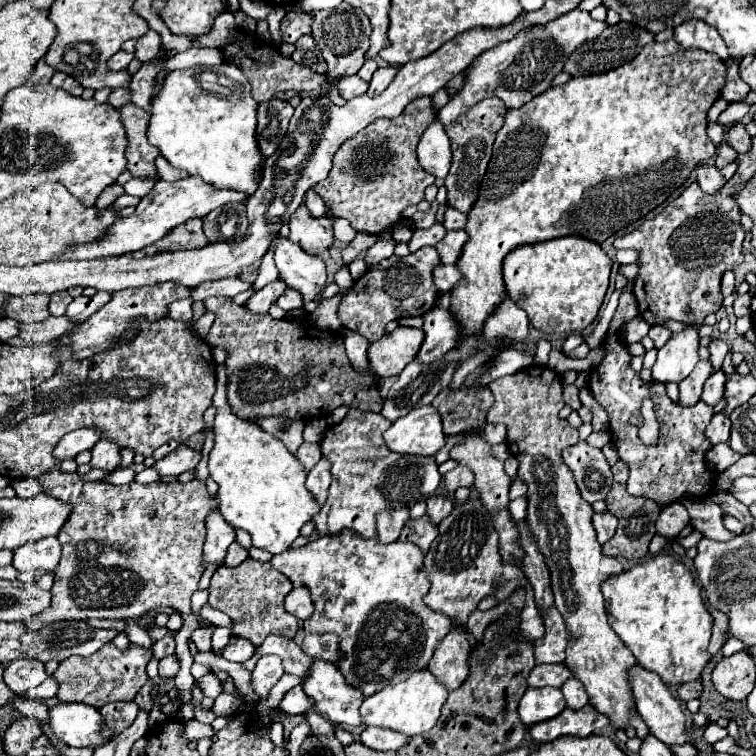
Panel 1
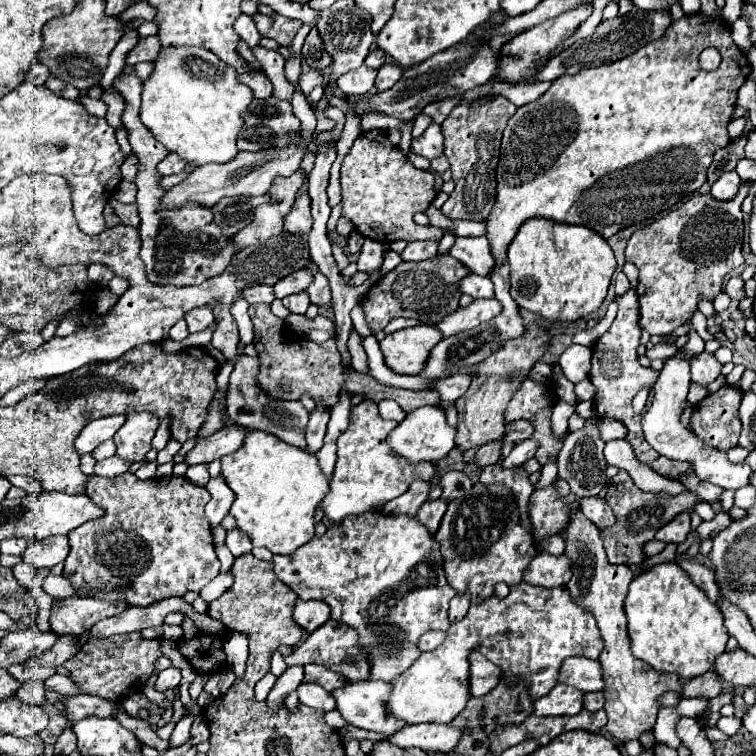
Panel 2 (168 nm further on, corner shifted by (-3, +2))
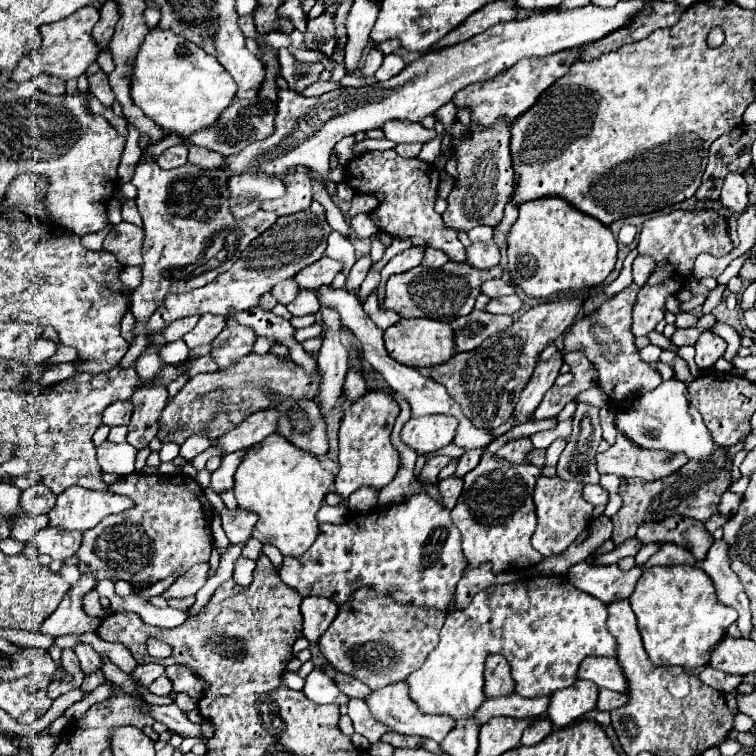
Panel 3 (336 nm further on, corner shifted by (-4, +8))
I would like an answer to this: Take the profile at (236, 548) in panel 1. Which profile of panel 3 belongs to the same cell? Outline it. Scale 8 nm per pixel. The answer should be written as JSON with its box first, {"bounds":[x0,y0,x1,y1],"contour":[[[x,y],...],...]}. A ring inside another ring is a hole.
{"bounds":[204,488,258,544],"contour":[[[206,488],[204,492],[206,492],[206,498],[212,504],[214,512],[220,514],[222,528],[224,528],[230,544],[244,544],[250,538],[250,534],[252,534],[252,530],[254,530],[254,526],[258,522],[256,512],[248,512],[248,510],[242,510],[242,508],[228,510],[224,506],[222,498],[212,488]]]}

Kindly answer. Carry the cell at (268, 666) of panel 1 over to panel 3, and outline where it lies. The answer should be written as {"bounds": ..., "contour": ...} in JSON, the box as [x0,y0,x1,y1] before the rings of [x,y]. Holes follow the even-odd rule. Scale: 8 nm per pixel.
{"bounds":[320,586,444,690],"contour":[[[364,586],[354,592],[350,602],[340,606],[336,620],[320,638],[320,652],[338,672],[354,676],[372,690],[378,690],[406,682],[406,678],[424,664],[426,656],[438,644],[444,618],[444,610],[400,604],[376,592],[372,586]]]}

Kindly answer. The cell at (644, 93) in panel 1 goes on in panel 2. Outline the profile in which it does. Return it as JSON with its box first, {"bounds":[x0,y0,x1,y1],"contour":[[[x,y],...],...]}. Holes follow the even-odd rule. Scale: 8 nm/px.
{"bounds":[485,14,749,266],"contour":[[[691,14],[691,16],[681,18],[679,22],[673,22],[659,40],[643,46],[635,54],[631,54],[627,58],[621,58],[619,62],[613,62],[613,64],[607,64],[607,66],[587,68],[587,70],[581,70],[577,74],[565,74],[565,76],[557,78],[553,82],[553,86],[541,98],[537,98],[531,104],[525,104],[525,106],[517,108],[517,112],[509,118],[507,128],[503,132],[499,166],[497,166],[497,172],[495,172],[495,176],[497,176],[497,196],[495,196],[495,204],[493,204],[495,208],[487,218],[487,234],[485,236],[487,236],[489,244],[491,244],[491,256],[495,260],[495,266],[505,262],[507,248],[509,248],[511,240],[515,238],[519,228],[531,218],[547,218],[547,220],[553,220],[553,222],[587,226],[587,228],[595,230],[597,234],[601,234],[605,240],[609,240],[621,228],[627,228],[627,226],[639,224],[643,220],[649,220],[649,218],[661,214],[663,210],[671,208],[673,204],[681,202],[683,198],[687,198],[697,188],[701,188],[701,184],[707,178],[707,168],[711,166],[715,152],[729,144],[727,122],[731,120],[731,114],[733,114],[733,108],[735,108],[737,90],[745,82],[747,76],[749,76],[749,62],[747,62],[745,54],[741,54],[737,50],[737,46],[733,44],[729,24],[725,24],[721,20],[721,24],[719,22],[705,22],[705,26],[703,26],[703,18],[699,14]],[[707,46],[715,46],[717,50],[721,50],[723,60],[721,60],[721,66],[715,72],[705,72],[705,70],[699,68],[699,54]]]}

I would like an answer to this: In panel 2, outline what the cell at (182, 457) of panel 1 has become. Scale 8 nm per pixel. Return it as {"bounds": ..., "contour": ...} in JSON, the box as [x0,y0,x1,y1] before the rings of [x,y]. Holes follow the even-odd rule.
{"bounds":[185,426,245,466],"contour":[[[231,426],[231,428],[221,428],[215,434],[199,440],[195,444],[193,450],[189,450],[185,454],[185,464],[193,466],[193,464],[203,464],[203,462],[213,462],[225,454],[235,452],[241,444],[243,444],[243,434],[245,430],[239,426]]]}

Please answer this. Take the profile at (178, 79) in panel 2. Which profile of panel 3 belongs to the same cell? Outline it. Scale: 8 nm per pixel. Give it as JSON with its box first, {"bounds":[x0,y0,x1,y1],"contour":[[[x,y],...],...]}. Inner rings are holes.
{"bounds":[130,26,236,136],"contour":[[[158,26],[152,28],[142,40],[138,52],[134,54],[132,74],[130,74],[130,98],[148,118],[152,118],[164,130],[170,130],[180,136],[190,136],[200,128],[212,126],[216,122],[216,116],[220,116],[220,112],[228,108],[234,94],[236,94],[236,84],[232,76],[228,76],[228,72],[220,66],[220,62],[214,56],[208,56],[196,44],[176,36],[170,30],[162,30]]]}

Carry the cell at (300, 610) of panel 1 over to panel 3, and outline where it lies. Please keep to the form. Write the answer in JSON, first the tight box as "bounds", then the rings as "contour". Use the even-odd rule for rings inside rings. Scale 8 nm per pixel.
{"bounds":[302,596,338,644],"contour":[[[308,596],[302,600],[304,636],[310,640],[310,644],[318,644],[320,636],[328,630],[336,614],[338,614],[338,606],[334,600],[322,596]]]}

